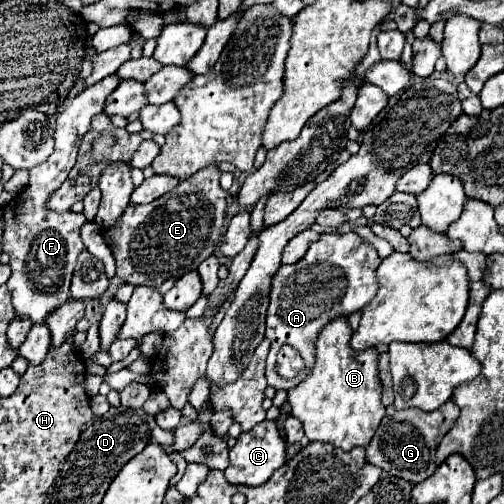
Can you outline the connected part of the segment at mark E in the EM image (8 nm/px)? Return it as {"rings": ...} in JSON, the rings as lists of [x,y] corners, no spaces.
{"rings":[[[217,166],[179,182],[171,192],[143,206],[129,206],[119,224],[107,232],[117,262],[117,276],[133,286],[161,286],[169,278],[197,270],[221,242],[227,192],[221,190]]]}

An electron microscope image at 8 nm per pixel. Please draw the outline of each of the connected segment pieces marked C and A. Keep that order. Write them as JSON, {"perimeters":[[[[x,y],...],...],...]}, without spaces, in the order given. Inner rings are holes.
{"perimeters":[[[[265,420],[257,424],[251,432],[241,434],[237,444],[229,452],[229,466],[225,470],[225,478],[229,484],[245,484],[245,486],[261,486],[265,484],[271,474],[287,462],[287,444],[279,434],[279,428],[273,420]]],[[[321,234],[319,242],[313,242],[301,262],[291,266],[281,266],[273,278],[271,304],[267,310],[267,332],[271,340],[271,352],[267,356],[267,384],[275,390],[291,390],[297,386],[305,372],[315,366],[315,338],[319,330],[335,318],[349,316],[361,310],[377,294],[375,270],[381,264],[377,250],[363,240],[359,234],[353,236],[331,236]],[[283,344],[293,346],[305,360],[305,370],[301,376],[285,380],[277,374],[275,358]]]]}

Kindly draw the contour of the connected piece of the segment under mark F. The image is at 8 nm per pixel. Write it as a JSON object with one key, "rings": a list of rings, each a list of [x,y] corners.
{"rings":[[[111,74],[109,78],[85,88],[61,108],[55,120],[55,152],[41,162],[41,166],[33,166],[33,170],[29,170],[27,188],[1,208],[1,218],[5,224],[2,246],[11,256],[9,266],[13,270],[7,286],[13,294],[15,314],[29,318],[31,322],[45,322],[45,318],[69,298],[71,274],[75,270],[77,256],[85,248],[79,228],[87,222],[87,218],[85,214],[75,212],[53,212],[47,208],[47,200],[69,176],[79,152],[79,144],[89,130],[91,118],[103,112],[105,98],[117,88],[117,82],[121,82],[119,76]]]}

